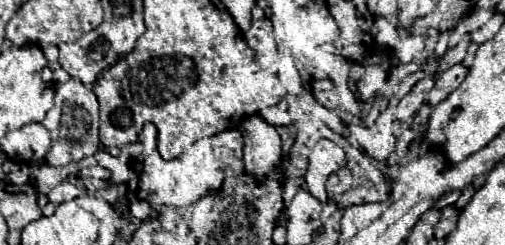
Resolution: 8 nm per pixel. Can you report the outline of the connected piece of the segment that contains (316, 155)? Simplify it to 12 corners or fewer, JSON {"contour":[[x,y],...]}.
{"contour":[[327,138],[313,146],[307,190],[319,196],[327,176],[345,166],[343,148]]}

